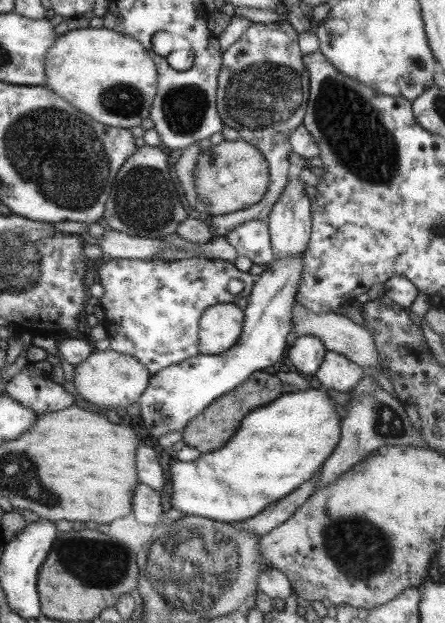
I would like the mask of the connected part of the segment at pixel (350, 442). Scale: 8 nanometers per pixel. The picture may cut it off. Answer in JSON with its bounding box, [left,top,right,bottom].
[315,374,429,491]

